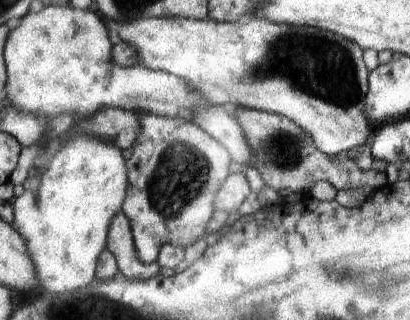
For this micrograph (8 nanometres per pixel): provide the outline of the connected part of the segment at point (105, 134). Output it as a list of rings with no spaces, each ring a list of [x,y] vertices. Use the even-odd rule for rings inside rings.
[[[114,107],[101,108],[93,116],[79,118],[72,123],[75,126],[73,134],[77,132],[77,136],[89,134],[89,136],[97,136],[107,144],[133,148],[131,158],[125,160],[129,187],[124,204],[121,204],[121,210],[129,220],[137,258],[143,264],[155,262],[157,254],[160,254],[165,244],[186,249],[187,246],[205,238],[205,228],[216,212],[213,202],[217,190],[227,180],[227,176],[231,175],[229,170],[233,164],[228,150],[219,141],[209,136],[209,133],[201,130],[199,126],[179,116],[173,118],[173,116],[159,116],[149,112],[135,113]]]

